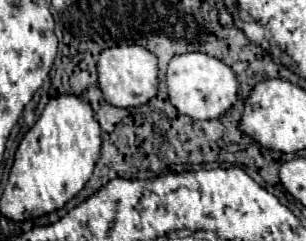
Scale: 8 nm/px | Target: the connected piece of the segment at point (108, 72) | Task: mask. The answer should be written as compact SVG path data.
M114 46L106 48L98 58L98 84L104 94L104 100L118 108L132 108L146 104L156 94L158 84L158 62L156 56L150 54L142 46Z

